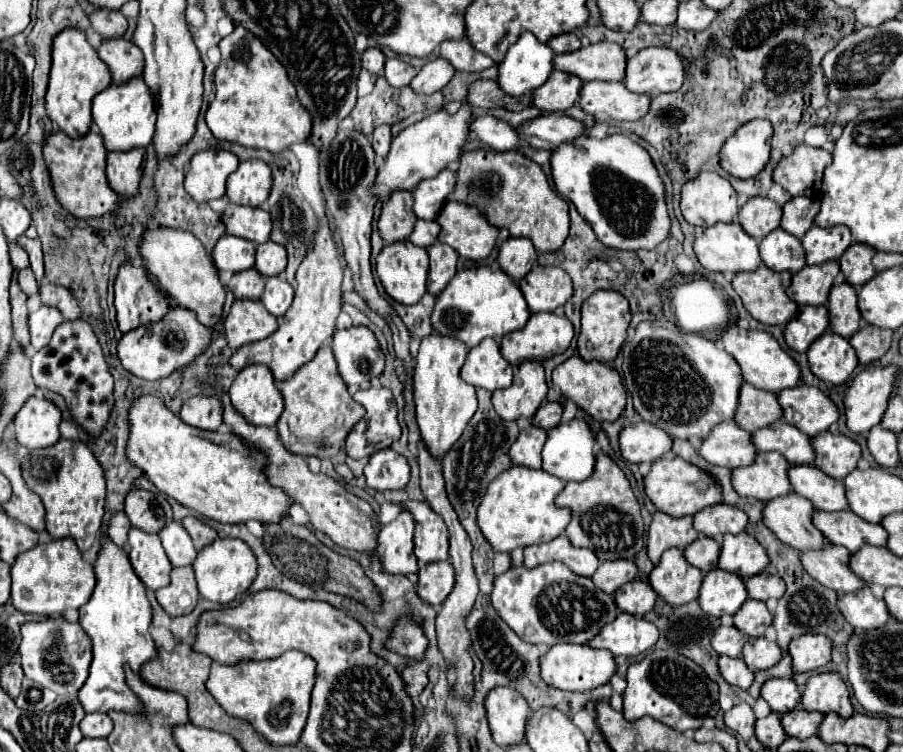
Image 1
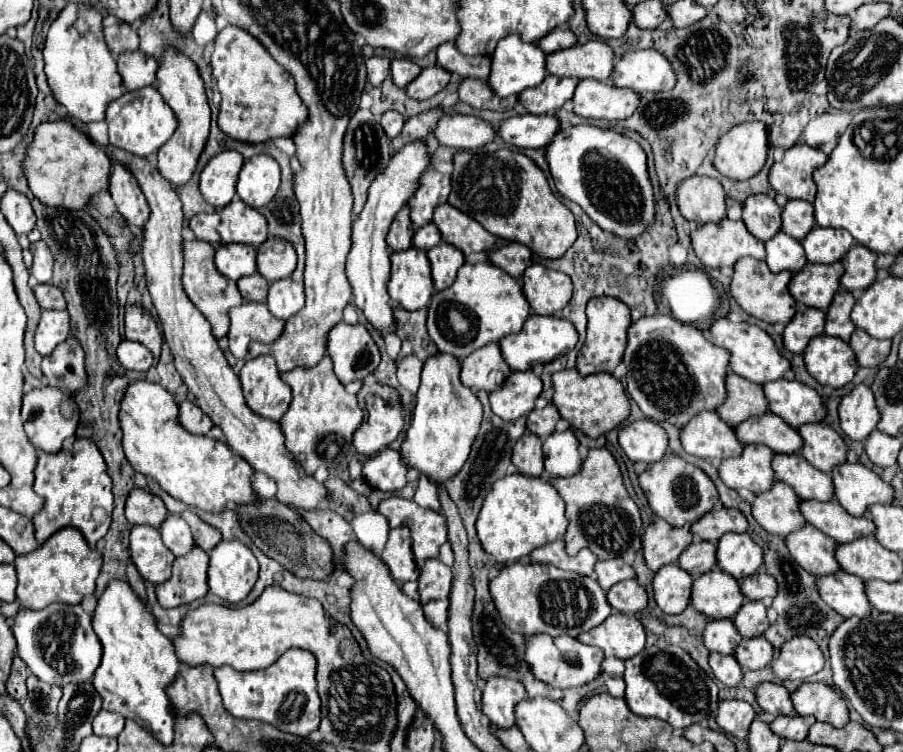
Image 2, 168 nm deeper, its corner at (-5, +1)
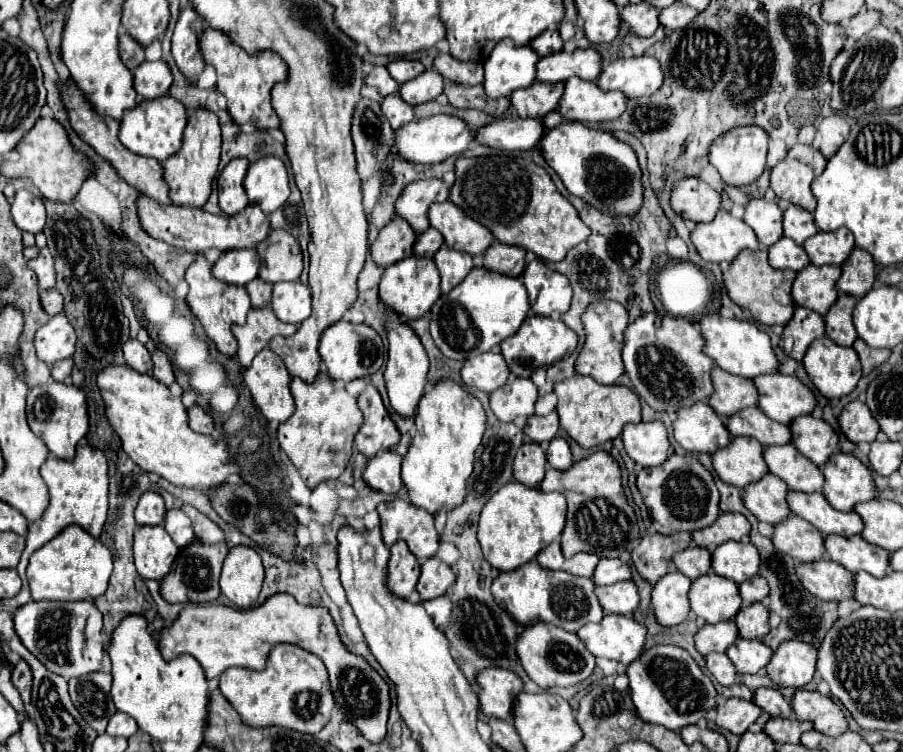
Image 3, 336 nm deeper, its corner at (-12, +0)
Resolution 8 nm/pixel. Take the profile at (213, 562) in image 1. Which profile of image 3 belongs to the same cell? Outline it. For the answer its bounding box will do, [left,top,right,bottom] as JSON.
[220,545,264,609]

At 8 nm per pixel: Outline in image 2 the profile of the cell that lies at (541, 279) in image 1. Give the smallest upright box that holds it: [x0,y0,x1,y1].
[523,264,573,316]

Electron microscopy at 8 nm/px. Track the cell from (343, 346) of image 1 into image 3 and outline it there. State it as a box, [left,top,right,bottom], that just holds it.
[318,319,384,383]

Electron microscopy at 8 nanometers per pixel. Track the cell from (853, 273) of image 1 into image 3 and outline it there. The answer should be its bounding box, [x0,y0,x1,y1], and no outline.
[836,247,876,297]

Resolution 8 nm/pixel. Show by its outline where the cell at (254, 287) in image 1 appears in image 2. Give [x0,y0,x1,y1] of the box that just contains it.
[237,272,269,302]

